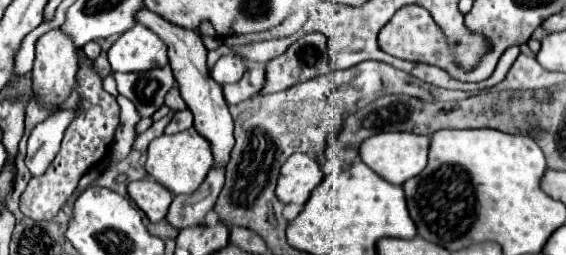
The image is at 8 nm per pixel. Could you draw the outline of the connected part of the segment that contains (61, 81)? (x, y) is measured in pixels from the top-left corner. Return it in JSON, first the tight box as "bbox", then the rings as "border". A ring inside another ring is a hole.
{"bbox":[32,28,78,106],"border":[[[60,28],[46,32],[36,42],[36,60],[34,60],[32,72],[34,72],[32,90],[34,90],[36,98],[40,98],[46,106],[60,106],[70,96],[70,90],[76,84],[78,54],[76,54],[76,44],[72,42],[72,38],[66,32],[62,32]]]}

